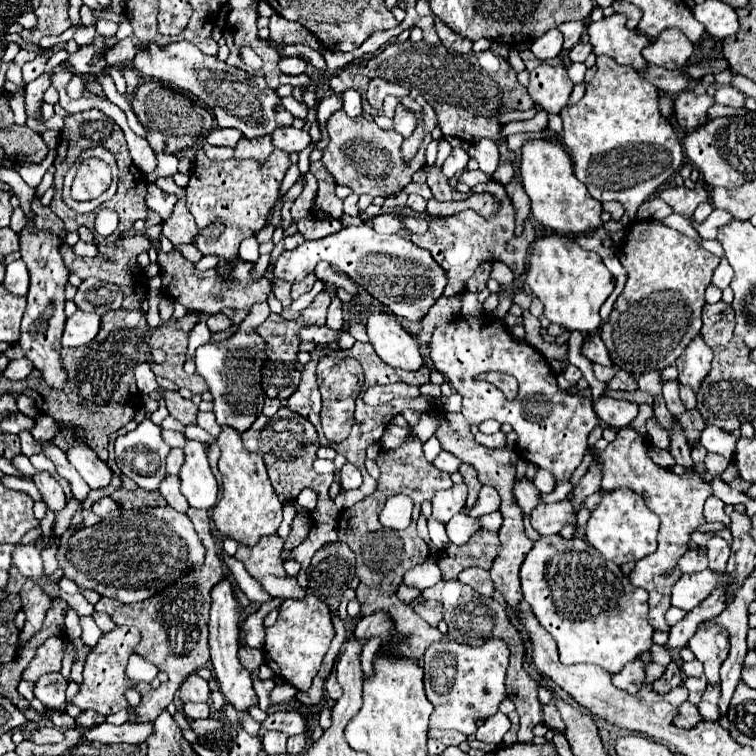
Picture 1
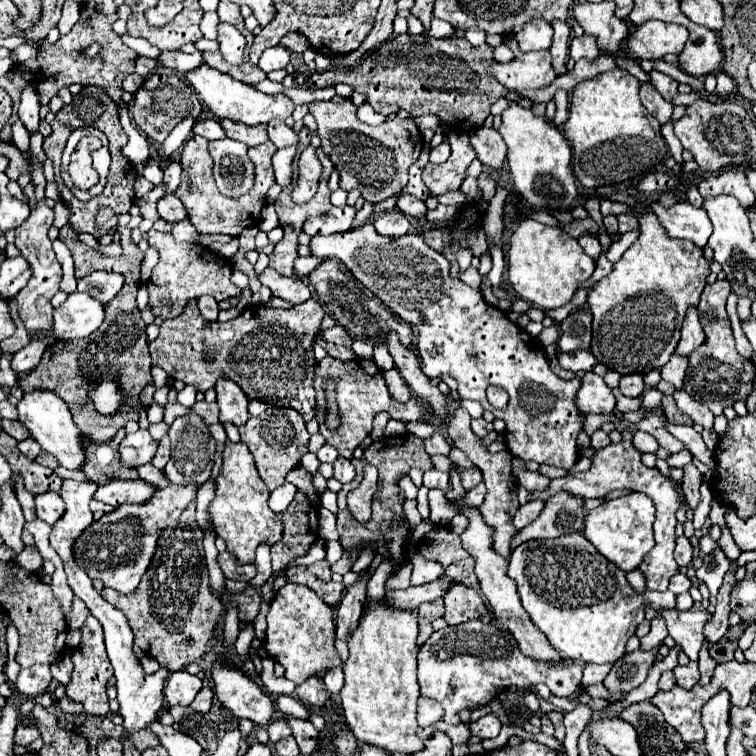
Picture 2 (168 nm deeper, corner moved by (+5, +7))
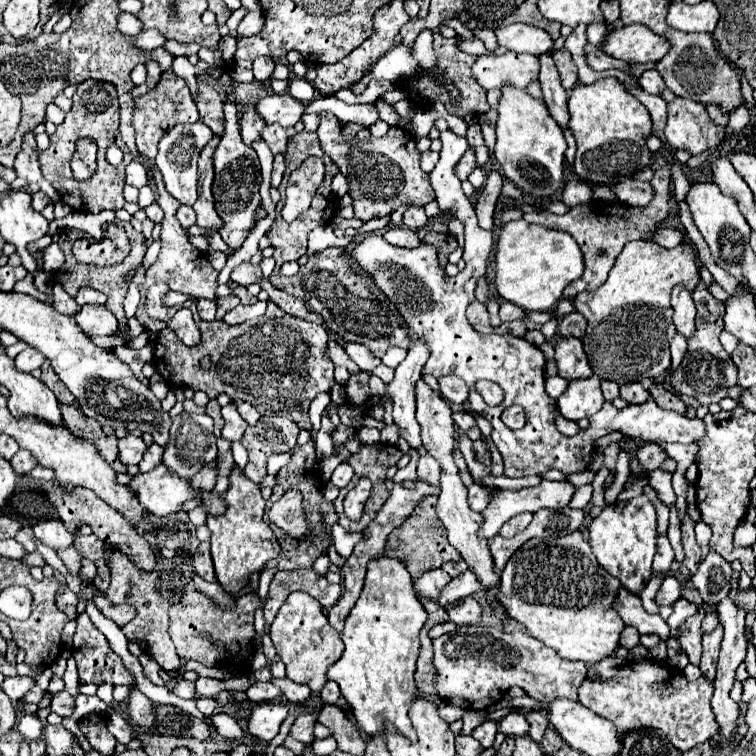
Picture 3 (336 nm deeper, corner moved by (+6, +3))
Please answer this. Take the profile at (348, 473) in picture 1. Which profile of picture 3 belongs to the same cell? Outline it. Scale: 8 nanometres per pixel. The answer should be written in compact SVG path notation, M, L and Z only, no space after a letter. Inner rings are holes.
M342 462L334 472L332 472L332 478L330 478L330 482L332 484L336 484L338 488L344 488L350 480L352 480L352 468L350 468L350 464L348 462Z

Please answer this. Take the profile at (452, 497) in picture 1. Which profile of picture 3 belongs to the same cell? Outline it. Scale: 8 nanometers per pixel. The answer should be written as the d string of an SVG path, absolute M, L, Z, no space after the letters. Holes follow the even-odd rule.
M424 454L418 458L418 476L422 480L426 480L428 484L438 486L438 476L440 476L440 466L436 464L436 460L430 454Z

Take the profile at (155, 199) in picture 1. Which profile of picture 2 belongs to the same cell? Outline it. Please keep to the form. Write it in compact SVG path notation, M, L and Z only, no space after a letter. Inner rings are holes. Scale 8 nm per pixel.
M165 194L159 202L157 202L157 210L159 210L159 216L167 222L175 222L175 220L181 220L187 216L181 200L173 194Z

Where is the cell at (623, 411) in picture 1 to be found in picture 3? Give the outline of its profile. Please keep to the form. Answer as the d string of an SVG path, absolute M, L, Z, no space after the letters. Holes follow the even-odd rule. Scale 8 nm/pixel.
M590 376L586 380L572 380L562 396L556 400L560 414L566 420L578 422L580 418L590 418L604 404L604 396L600 392L600 378Z

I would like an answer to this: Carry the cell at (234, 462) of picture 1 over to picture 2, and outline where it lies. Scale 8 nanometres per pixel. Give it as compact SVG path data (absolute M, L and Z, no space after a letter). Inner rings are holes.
M231 440L225 442L223 464L215 484L217 484L215 500L209 506L215 532L227 542L227 550L237 556L239 564L247 564L249 560L253 562L255 548L261 542L275 544L281 540L283 524L277 518L277 514L267 506L269 490L261 482L253 454L249 452L249 448L245 448L243 442L231 442Z

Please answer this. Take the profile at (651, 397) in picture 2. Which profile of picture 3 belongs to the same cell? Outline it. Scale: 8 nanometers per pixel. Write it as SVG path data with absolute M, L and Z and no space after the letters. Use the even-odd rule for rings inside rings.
M654 442L642 446L642 448L638 450L636 456L638 456L638 462L640 462L640 466L642 466L644 472L652 472L652 470L656 470L656 468L668 458L666 452L664 452L664 448L658 446L658 444L654 444Z

